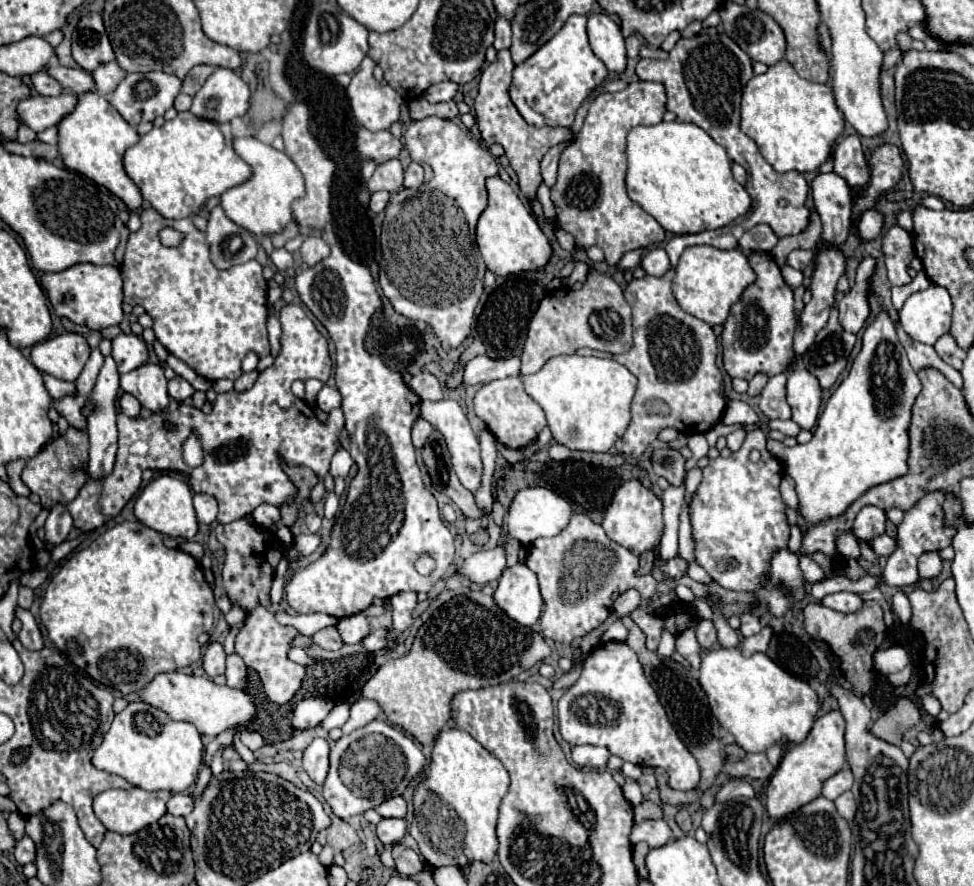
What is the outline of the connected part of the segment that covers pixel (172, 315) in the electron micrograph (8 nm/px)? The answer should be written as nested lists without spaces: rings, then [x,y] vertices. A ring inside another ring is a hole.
[[[153,208],[143,210],[139,232],[129,236],[121,276],[125,302],[141,304],[153,318],[157,340],[207,380],[237,380],[241,376],[241,362],[249,350],[259,356],[269,352],[265,330],[267,282],[261,276],[261,264],[249,260],[227,270],[215,268],[209,258],[205,234],[193,226],[191,218],[169,220]],[[169,224],[185,234],[185,240],[177,248],[167,248],[159,242],[159,230]]]

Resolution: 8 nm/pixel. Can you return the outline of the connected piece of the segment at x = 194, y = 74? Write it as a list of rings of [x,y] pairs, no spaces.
[[[195,66],[195,68],[185,76],[181,92],[187,94],[187,96],[195,96],[197,90],[205,84],[205,80],[209,78],[209,74],[211,74],[213,70],[215,70],[213,66]]]

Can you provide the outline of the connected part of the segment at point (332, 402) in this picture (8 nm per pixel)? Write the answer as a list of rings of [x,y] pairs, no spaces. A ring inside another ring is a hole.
[[[327,384],[321,388],[321,392],[317,394],[317,408],[321,408],[323,412],[329,412],[333,408],[341,406],[341,394],[337,388],[329,388]]]

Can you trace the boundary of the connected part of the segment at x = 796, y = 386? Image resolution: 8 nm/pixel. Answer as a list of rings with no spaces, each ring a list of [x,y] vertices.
[[[795,368],[787,378],[787,404],[793,410],[793,420],[807,430],[817,424],[821,408],[821,386],[819,380],[805,368]]]

